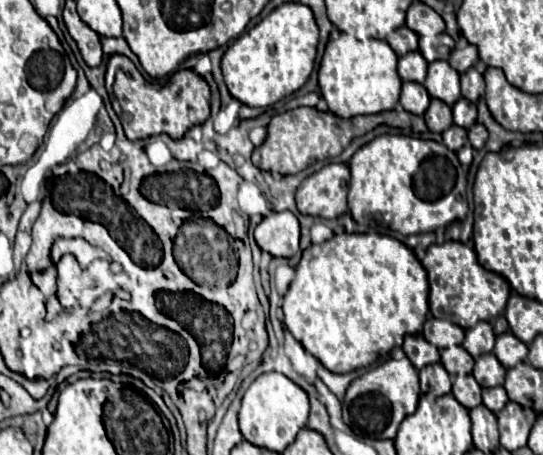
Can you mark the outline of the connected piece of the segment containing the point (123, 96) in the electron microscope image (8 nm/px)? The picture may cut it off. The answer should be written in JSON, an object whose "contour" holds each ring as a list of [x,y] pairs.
{"contour":[[[112,54],[106,64],[106,90],[128,140],[142,140],[156,134],[182,138],[188,128],[202,124],[210,116],[210,88],[202,76],[188,68],[174,72],[168,82],[148,82],[130,58]]]}

